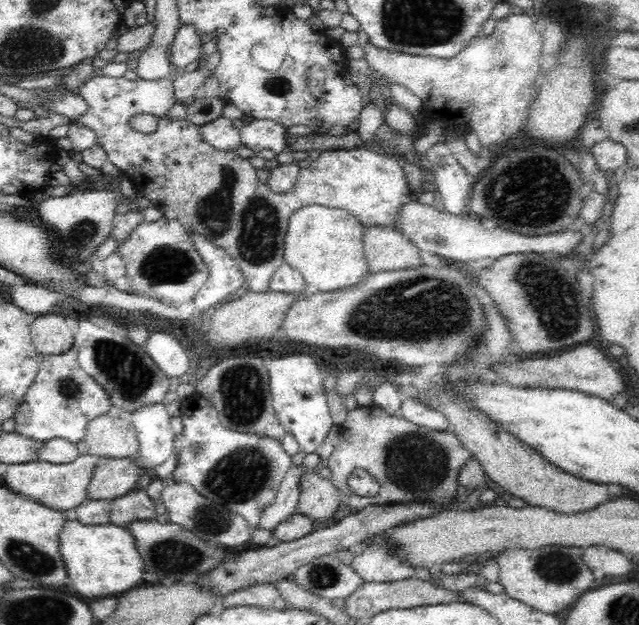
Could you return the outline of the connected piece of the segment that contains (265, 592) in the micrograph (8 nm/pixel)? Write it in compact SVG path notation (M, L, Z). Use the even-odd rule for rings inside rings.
M275 584L253 585L221 597L222 605L227 608L236 606L264 607L266 609L287 609L286 600Z

